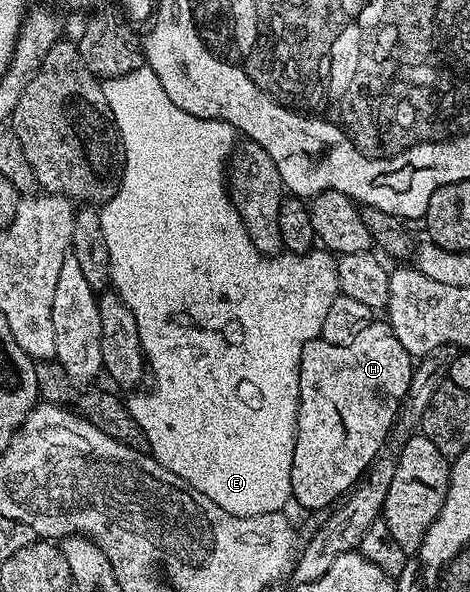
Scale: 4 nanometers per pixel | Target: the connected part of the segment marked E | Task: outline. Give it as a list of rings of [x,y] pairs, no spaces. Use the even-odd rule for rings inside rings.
[[[143,65],[140,69],[124,73],[115,79],[105,80],[102,83],[102,92],[108,101],[110,116],[118,129],[120,150],[124,156],[118,192],[100,207],[104,237],[108,237],[110,281],[119,297],[128,306],[140,312],[142,352],[146,355],[149,374],[154,374],[154,392],[151,395],[134,395],[131,399],[129,397],[130,413],[139,422],[143,434],[150,443],[149,454],[153,455],[160,465],[176,473],[176,477],[188,481],[192,489],[200,489],[200,493],[204,493],[208,501],[216,501],[220,509],[240,517],[282,511],[285,503],[289,504],[292,499],[290,474],[298,428],[300,357],[304,353],[304,345],[321,336],[324,317],[332,301],[340,293],[335,256],[325,249],[315,249],[306,255],[279,253],[269,256],[258,252],[256,245],[252,245],[250,234],[244,229],[244,221],[230,199],[228,190],[228,160],[236,146],[234,126],[219,119],[201,119],[180,109],[180,105],[176,105],[176,101],[172,101],[172,97],[164,93],[160,77],[156,77],[149,65]]]

